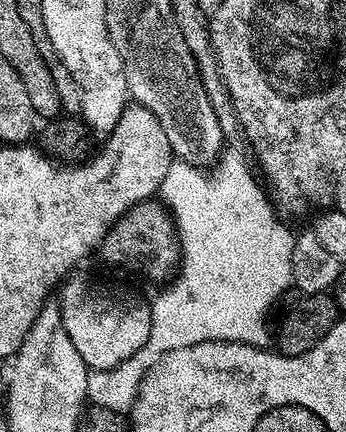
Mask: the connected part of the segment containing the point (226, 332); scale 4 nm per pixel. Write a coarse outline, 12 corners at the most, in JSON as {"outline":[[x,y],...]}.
{"outline":[[229,148],[159,197],[179,268],[87,399],[128,414],[164,353],[270,344],[295,233]]}

